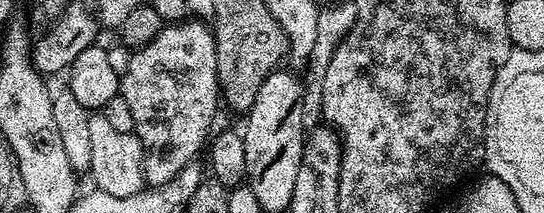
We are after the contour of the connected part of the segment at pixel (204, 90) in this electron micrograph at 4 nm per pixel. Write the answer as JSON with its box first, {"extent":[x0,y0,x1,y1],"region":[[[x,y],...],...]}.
{"extent":[120,21,220,188],"region":[[[190,21],[192,22],[178,22],[175,26],[163,25],[152,41],[131,53],[134,55],[126,70],[124,66],[124,73],[120,78],[120,96],[128,100],[128,108],[132,108],[134,133],[142,142],[146,182],[154,188],[177,178],[187,164],[199,157],[198,149],[207,145],[208,135],[211,133],[210,117],[220,107],[217,41],[205,21]]]}

